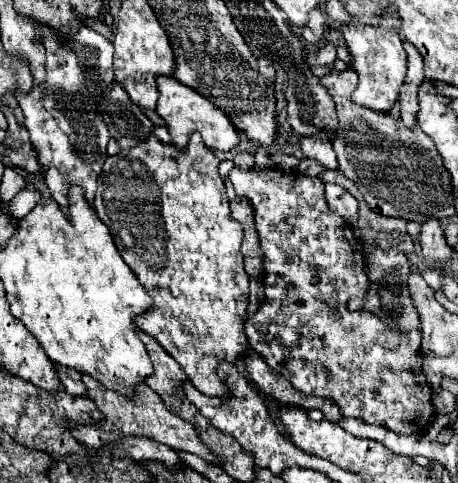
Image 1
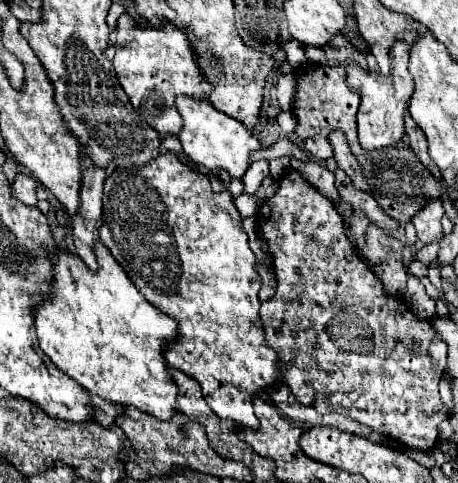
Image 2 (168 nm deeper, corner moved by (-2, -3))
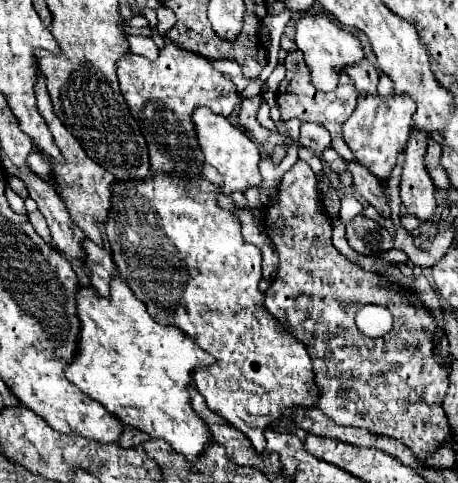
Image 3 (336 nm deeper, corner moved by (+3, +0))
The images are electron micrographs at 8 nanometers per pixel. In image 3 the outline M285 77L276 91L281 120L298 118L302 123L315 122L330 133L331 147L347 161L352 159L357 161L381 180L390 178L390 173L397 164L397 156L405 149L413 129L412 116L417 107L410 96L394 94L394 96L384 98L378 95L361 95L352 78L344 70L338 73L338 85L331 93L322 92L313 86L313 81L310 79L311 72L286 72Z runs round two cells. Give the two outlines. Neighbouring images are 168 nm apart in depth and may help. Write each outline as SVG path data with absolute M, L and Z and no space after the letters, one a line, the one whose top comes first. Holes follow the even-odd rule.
M346 71L338 73L338 85L331 93L322 92L313 86L311 81L311 72L286 72L286 78L280 82L280 86L276 91L277 106L280 108L281 120L287 121L298 118L300 122L315 122L324 127L331 136L331 147L335 152L343 156L347 161L353 159L353 150L348 147L343 140L343 124L353 114L359 97L358 89L354 85L354 81Z
M360 94L357 100L353 114L343 124L343 140L353 150L354 161L377 178L387 180L397 164L397 156L407 145L413 129L412 116L417 107L406 94L394 94L389 98Z

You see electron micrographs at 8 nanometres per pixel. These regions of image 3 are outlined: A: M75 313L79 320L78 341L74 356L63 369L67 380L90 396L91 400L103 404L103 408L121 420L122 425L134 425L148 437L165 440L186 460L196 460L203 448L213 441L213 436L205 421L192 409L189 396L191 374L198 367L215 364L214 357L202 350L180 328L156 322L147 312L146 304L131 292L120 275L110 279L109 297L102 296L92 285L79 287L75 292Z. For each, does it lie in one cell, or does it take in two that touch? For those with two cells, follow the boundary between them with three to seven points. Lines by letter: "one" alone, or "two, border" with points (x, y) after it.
A: one

